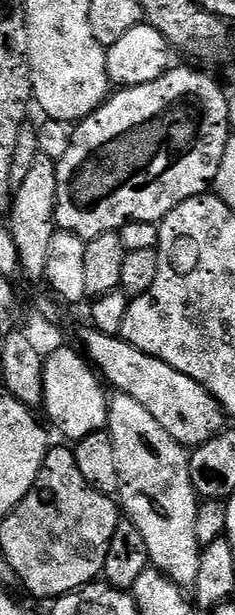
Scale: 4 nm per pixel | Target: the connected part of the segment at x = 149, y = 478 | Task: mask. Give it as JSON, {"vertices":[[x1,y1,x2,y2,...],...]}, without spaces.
{"vertices":[[116,393,110,399,109,433,113,448,117,448,117,472,123,477,118,492,121,510,130,522,137,524,137,532,141,532,145,548,149,548,151,566,179,586,194,587,201,568,197,540,200,499,191,483,188,451,128,394]]}

